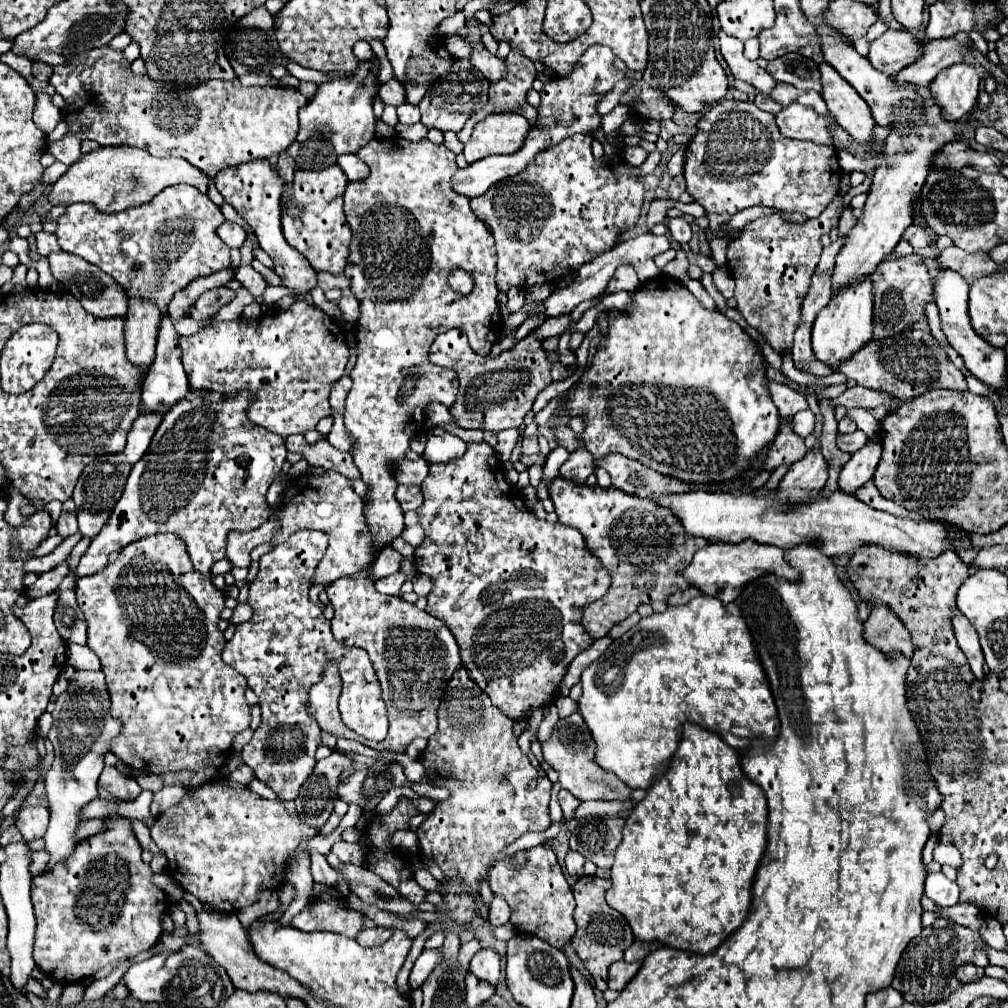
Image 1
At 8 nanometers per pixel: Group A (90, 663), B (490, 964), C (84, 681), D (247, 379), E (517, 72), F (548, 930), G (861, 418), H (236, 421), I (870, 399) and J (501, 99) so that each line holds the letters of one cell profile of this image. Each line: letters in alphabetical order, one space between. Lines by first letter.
A
B
C
D
E J
F
G
H
I

